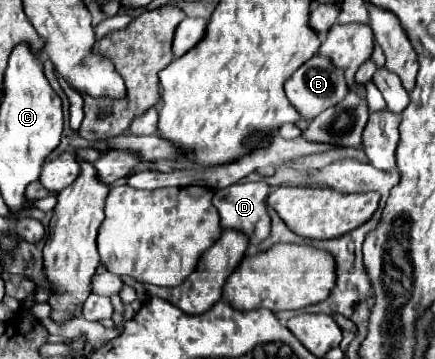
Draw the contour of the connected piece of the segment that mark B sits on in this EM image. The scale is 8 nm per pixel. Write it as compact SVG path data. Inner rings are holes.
M311 57L307 63L303 63L297 73L293 73L291 81L287 81L285 85L285 95L289 99L289 103L299 111L299 115L305 121L315 119L319 113L323 113L325 109L329 109L331 105L337 105L345 95L347 95L349 87L345 83L343 71L333 69L331 61L325 61L325 57Z

